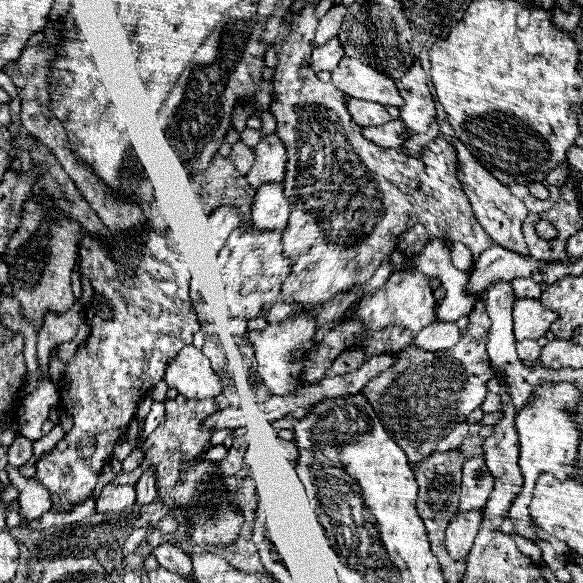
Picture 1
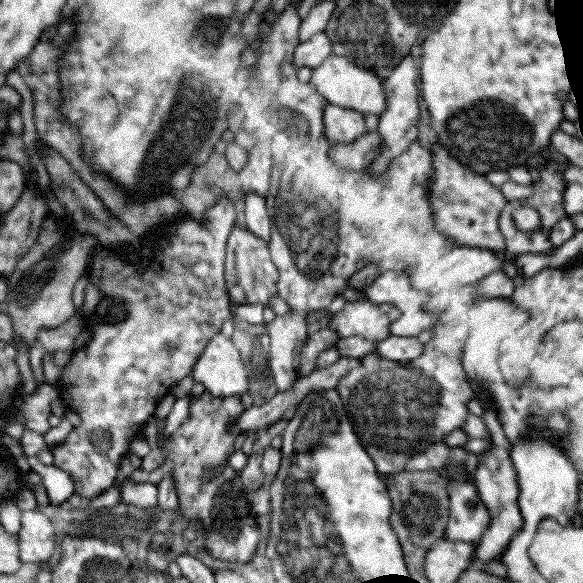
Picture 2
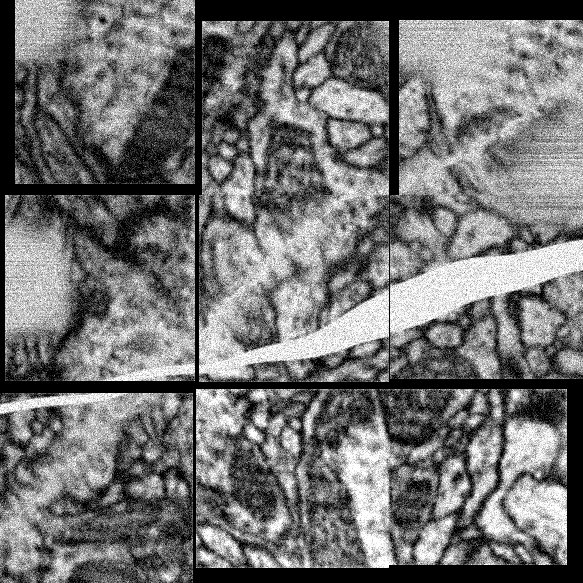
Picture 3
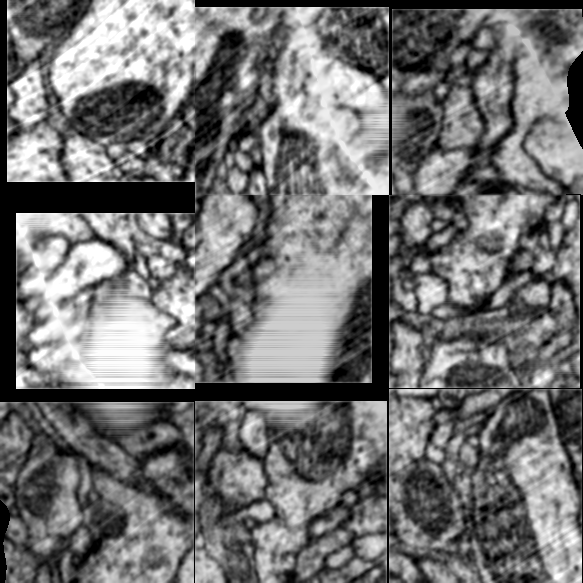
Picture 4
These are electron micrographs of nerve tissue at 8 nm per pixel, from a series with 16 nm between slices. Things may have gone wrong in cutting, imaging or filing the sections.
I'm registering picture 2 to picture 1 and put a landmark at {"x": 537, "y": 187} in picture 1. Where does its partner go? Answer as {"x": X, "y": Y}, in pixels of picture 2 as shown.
{"x": 519, "y": 172}

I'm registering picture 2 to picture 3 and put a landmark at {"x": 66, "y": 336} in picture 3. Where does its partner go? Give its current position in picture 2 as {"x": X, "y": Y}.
{"x": 73, "y": 353}

